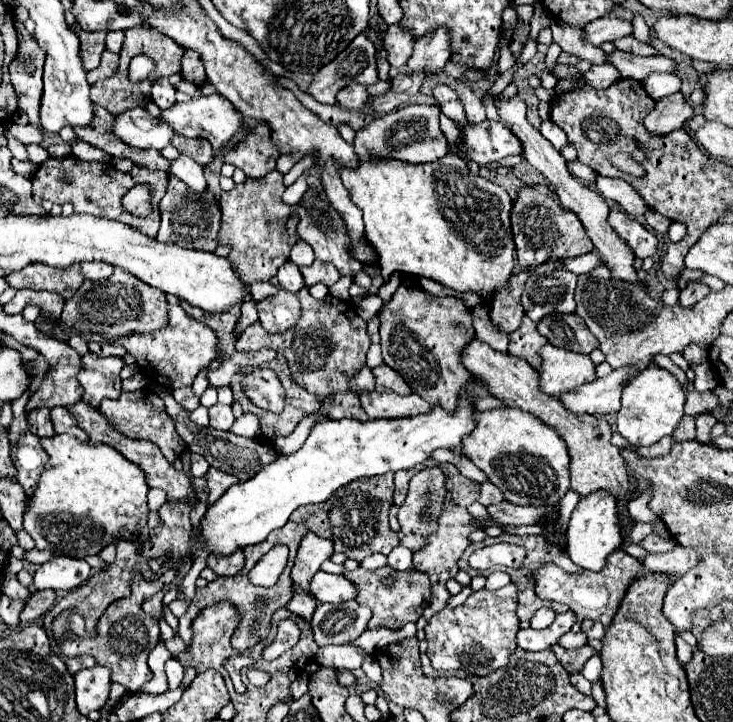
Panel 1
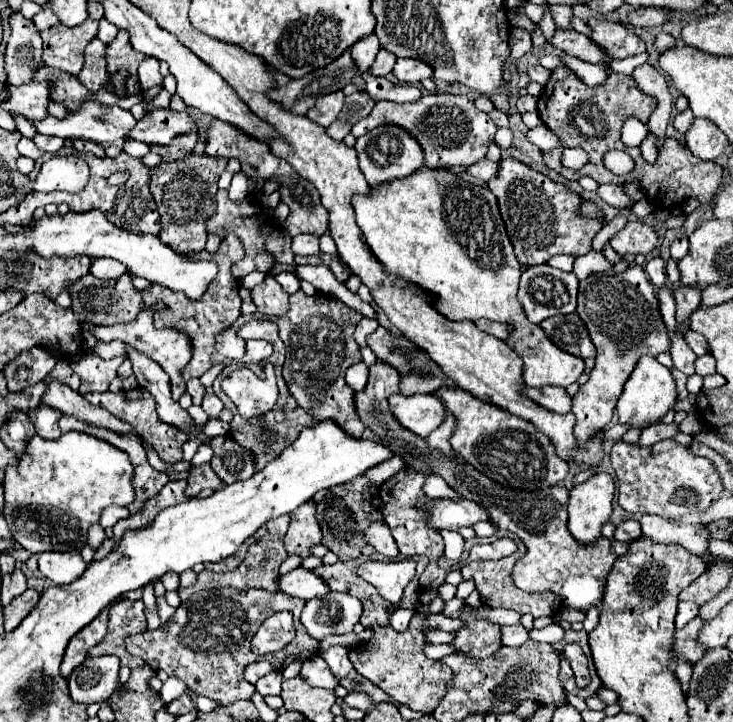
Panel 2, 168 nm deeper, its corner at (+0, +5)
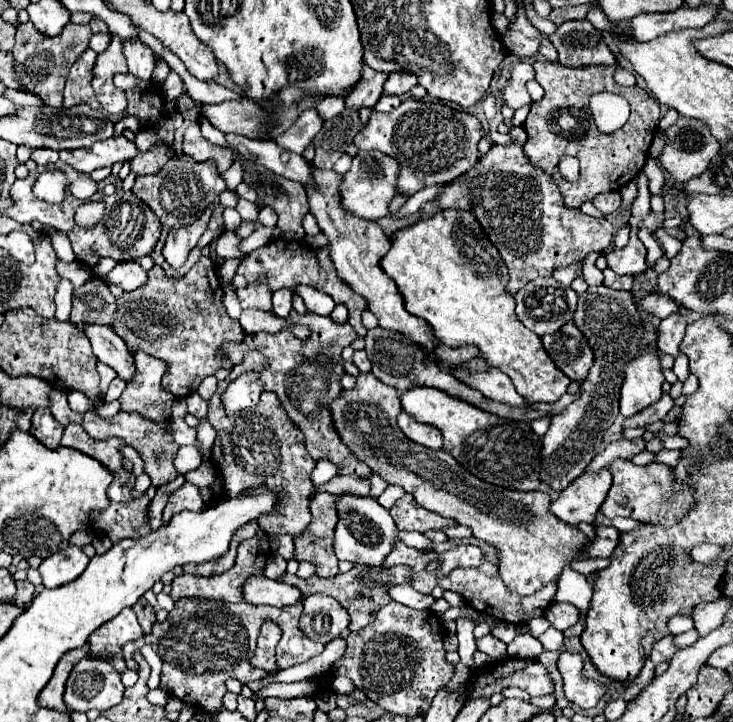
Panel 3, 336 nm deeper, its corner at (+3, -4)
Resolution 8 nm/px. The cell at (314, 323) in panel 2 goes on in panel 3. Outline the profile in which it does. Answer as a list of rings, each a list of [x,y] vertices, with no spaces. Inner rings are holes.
[[[293,309],[286,321],[288,326],[292,323],[308,325],[312,335],[306,341],[296,339],[290,333],[290,329],[284,329],[284,331],[275,334],[258,333],[258,335],[246,335],[241,343],[227,342],[224,345],[226,355],[230,357],[230,361],[234,365],[238,365],[238,363],[244,361],[246,351],[250,351],[250,349],[260,351],[268,360],[268,362],[264,362],[266,375],[262,375],[262,383],[260,385],[278,395],[278,399],[282,401],[288,417],[304,433],[304,437],[306,437],[304,443],[306,443],[306,449],[310,451],[310,457],[314,461],[330,459],[334,465],[340,467],[340,475],[358,475],[362,479],[370,479],[372,471],[350,453],[350,449],[340,441],[340,437],[334,431],[332,421],[330,421],[330,403],[342,391],[338,379],[344,375],[344,369],[338,367],[338,359],[340,359],[342,349],[346,345],[352,345],[352,341],[356,339],[356,333],[352,331],[352,327],[348,323],[338,325],[332,319],[320,317],[316,313],[298,315]]]

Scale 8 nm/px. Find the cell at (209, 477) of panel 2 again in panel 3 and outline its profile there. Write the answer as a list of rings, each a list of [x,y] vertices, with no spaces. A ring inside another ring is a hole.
[[[184,483],[174,495],[170,495],[168,499],[168,505],[164,509],[164,515],[162,515],[162,523],[166,525],[172,515],[176,513],[182,513],[182,511],[202,511],[204,503],[202,503],[202,497],[200,497],[200,491],[198,487],[194,487],[192,483]]]

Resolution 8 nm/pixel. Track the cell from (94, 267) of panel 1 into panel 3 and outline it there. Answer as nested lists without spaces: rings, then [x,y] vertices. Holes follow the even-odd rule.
[[[126,261],[126,263],[118,263],[110,273],[108,279],[116,285],[120,285],[124,291],[134,291],[138,287],[142,287],[148,281],[148,273],[134,261]]]

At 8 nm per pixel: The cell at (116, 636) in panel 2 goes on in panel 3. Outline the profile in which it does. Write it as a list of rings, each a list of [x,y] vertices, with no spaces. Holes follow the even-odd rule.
[[[128,607],[126,611],[122,611],[122,615],[118,615],[118,619],[110,619],[110,623],[104,623],[102,627],[98,627],[98,631],[94,631],[94,635],[90,635],[88,645],[92,653],[100,653],[106,651],[110,653],[112,665],[122,673],[126,669],[126,663],[122,659],[122,645],[134,639],[140,639],[144,635],[134,611]]]

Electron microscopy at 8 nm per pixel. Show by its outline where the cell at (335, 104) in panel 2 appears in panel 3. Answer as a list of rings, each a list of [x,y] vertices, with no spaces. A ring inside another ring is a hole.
[[[306,109],[306,111],[294,121],[294,125],[292,125],[286,133],[274,137],[274,141],[276,141],[282,149],[290,149],[290,151],[294,151],[294,153],[302,153],[302,151],[306,149],[306,145],[314,139],[314,135],[316,135],[320,129],[322,129],[322,119],[318,117],[316,109]]]

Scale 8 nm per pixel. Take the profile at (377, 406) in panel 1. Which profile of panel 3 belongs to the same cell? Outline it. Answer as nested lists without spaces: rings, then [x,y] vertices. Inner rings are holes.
[[[404,411],[398,415],[398,427],[410,441],[424,445],[428,449],[442,449],[442,433],[438,433],[436,427],[414,421]]]

